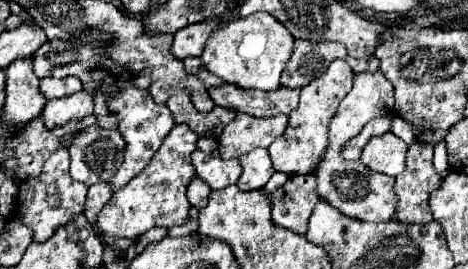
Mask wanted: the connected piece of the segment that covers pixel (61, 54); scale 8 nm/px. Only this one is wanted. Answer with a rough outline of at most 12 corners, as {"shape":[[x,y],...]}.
{"shape":[[115,36],[35,52],[39,78],[77,76],[103,90],[127,142],[113,192],[149,164],[175,126],[167,106],[107,58]]}

